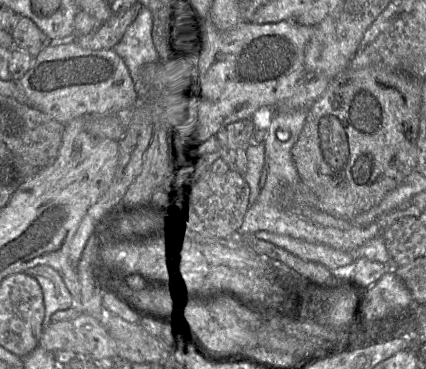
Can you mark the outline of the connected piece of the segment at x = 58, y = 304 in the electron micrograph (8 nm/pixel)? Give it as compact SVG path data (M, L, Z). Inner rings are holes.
M37 265L24 272L35 278L41 286L45 306L43 328L51 323L51 316L54 312L74 305L74 299L63 278L51 266Z

